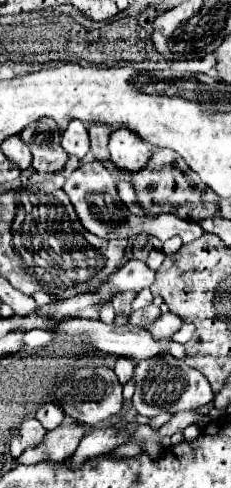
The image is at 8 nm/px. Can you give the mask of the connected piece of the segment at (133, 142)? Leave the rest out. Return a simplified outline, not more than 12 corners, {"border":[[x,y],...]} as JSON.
{"border":[[127,129],[109,139],[115,169],[145,169],[153,147],[137,141]]}

